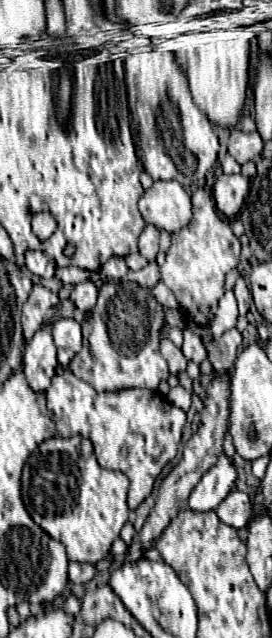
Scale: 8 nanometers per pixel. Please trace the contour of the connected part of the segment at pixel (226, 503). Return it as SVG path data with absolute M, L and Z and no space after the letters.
M232 490L216 508L216 514L220 520L224 520L228 526L240 530L246 528L250 522L250 510L252 510L252 502L248 498L248 494L240 492L240 490Z

